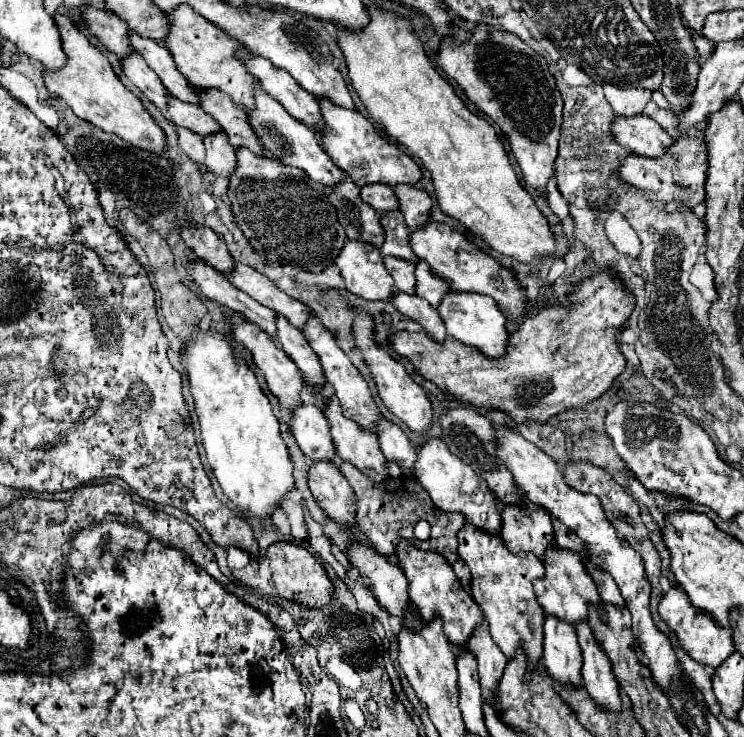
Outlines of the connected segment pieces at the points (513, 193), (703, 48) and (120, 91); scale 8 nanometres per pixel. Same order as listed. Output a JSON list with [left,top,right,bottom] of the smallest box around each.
[[339,4,557,262],[687,28,715,58],[45,14,167,156]]

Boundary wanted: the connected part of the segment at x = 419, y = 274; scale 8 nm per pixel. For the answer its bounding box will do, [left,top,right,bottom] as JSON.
[415,262,449,308]

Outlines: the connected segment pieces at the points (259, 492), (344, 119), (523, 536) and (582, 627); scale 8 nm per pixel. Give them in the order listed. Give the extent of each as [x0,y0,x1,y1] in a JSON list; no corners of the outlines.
[[185,330,295,520],[317,100,421,186],[501,504,553,556],[575,624,621,712]]

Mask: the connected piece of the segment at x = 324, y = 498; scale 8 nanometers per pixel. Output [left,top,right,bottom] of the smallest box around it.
[309,462,355,526]

